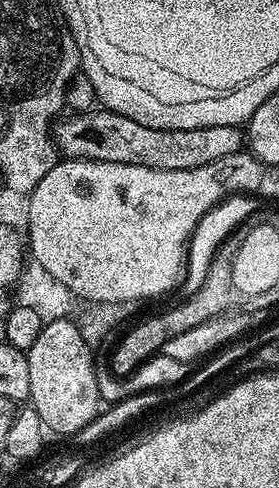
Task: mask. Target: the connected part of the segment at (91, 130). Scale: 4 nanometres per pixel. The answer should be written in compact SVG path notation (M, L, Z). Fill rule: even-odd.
M98 111L79 112L76 116L64 115L56 119L53 125L53 139L56 149L64 157L72 160L121 162L133 166L149 166L157 170L197 170L197 166L209 166L209 162L229 158L229 154L237 154L245 148L245 132L239 126L157 130L153 126L141 126L141 122L125 118L125 114Z

